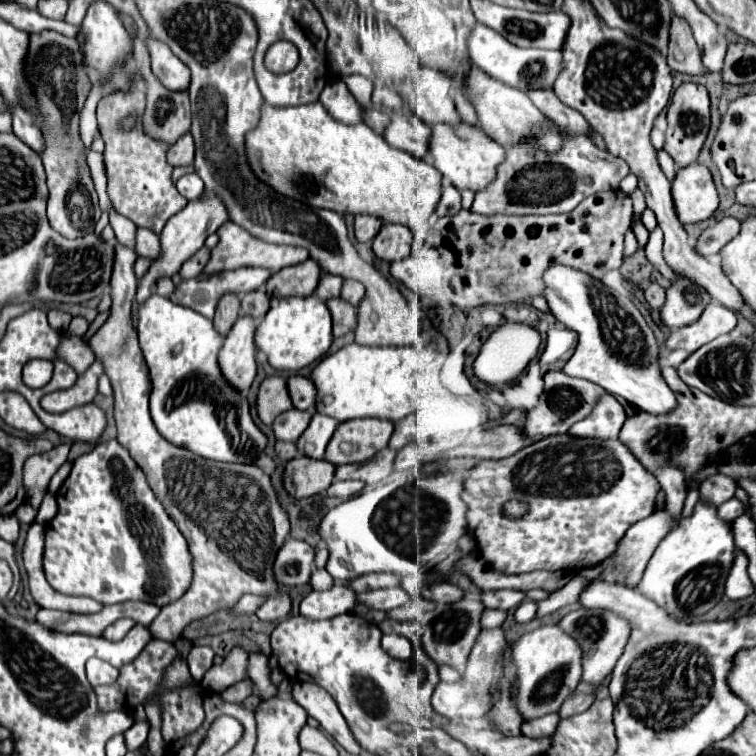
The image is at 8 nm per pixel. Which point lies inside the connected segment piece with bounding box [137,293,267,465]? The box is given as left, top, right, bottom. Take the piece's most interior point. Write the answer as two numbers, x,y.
193,405

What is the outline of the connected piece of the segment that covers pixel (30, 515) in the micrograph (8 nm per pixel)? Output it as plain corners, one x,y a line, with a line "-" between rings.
23,503
23,505
15,511
15,517
17,517
21,523
31,525
31,523
35,521
35,517
37,517
37,509
33,509
29,503

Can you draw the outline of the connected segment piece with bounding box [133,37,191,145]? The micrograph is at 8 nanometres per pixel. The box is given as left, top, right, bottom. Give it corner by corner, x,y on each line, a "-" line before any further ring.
135,37
135,67
137,73
143,77
145,81
145,89
147,89
147,109
143,115
143,123
147,127
147,133
151,133
151,137
157,137
161,141
167,141
169,145
173,145
181,135
185,135
191,127
191,105
189,105
189,93
187,91
171,91
165,89
155,75
151,73
149,67
149,57
147,57
147,49
143,49
143,41
139,37

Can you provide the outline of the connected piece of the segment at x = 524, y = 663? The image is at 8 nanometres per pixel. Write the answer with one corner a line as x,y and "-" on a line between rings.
555,625
539,627
531,633
521,635
513,645
511,665
515,667
515,703
519,715
525,721
555,713
579,685
579,645
575,645
575,641
571,641
571,637
567,637
565,633
559,633

